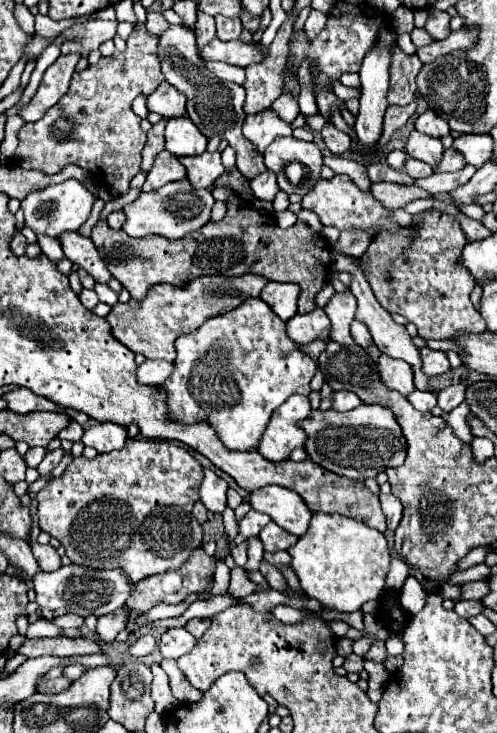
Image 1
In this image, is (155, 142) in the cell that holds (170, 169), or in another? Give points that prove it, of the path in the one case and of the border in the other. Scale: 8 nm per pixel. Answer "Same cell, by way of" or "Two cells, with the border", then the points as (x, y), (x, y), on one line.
Two cells, with the border (148, 172), (152, 169), (158, 154), (165, 149)

